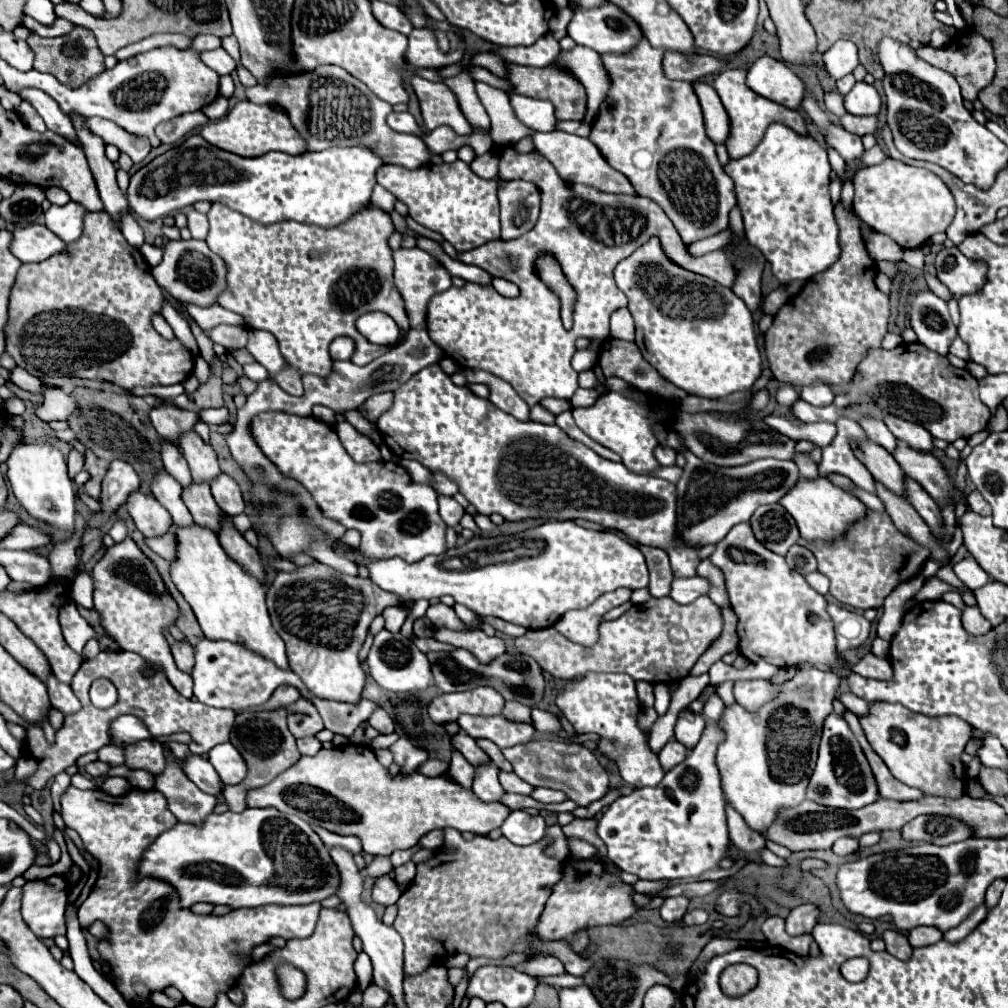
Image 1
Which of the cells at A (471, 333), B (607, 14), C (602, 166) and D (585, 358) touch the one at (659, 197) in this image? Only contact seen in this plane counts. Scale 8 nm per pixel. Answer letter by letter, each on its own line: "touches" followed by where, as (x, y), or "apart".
A: touches (665, 215)
B: touches (622, 53)
C: touches (611, 165)
D: apart

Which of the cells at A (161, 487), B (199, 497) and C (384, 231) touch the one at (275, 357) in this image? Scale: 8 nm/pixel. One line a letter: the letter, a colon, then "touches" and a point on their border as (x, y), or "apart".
A: apart
B: apart
C: touches (277, 345)

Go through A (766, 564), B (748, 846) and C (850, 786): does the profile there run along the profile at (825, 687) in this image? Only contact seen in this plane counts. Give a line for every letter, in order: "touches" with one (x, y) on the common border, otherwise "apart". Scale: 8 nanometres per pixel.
A: touches (825, 671)
B: touches (743, 818)
C: touches (817, 754)

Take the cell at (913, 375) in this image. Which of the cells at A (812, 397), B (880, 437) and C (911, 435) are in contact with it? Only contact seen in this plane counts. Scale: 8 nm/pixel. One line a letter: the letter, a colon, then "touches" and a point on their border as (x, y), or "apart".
A: touches (816, 405)
B: touches (870, 416)
C: touches (909, 420)

